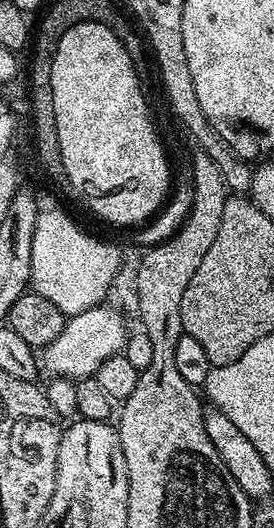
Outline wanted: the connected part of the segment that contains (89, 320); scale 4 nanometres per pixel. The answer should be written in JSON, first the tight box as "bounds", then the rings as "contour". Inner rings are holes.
{"bounds":[43,305,129,378],"contour":[[[102,305],[84,310],[83,313],[70,316],[61,335],[43,349],[43,367],[53,377],[90,378],[97,372],[99,365],[113,355],[120,354],[128,339],[129,325],[115,309]]]}

